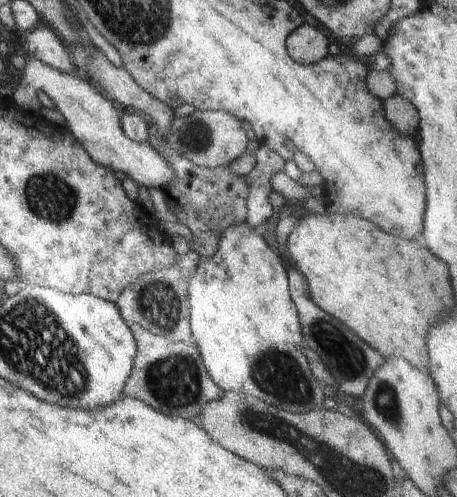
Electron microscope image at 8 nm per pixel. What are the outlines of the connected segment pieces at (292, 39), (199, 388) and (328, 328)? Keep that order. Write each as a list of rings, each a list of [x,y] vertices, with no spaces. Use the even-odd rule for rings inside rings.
[[[302,23],[286,39],[288,54],[299,63],[310,65],[328,56],[330,40],[313,25]]]
[[[131,323],[129,327],[137,344],[137,353],[133,360],[132,376],[124,386],[124,396],[144,400],[166,416],[182,417],[200,425],[203,406],[207,402],[220,400],[224,391],[214,384],[201,354],[198,354],[198,348],[180,341],[176,344],[139,324]]]
[[[280,256],[283,265],[286,269],[287,279],[289,282],[289,291],[297,308],[299,321],[301,324],[301,331],[310,350],[314,351],[322,362],[328,367],[331,375],[337,380],[339,384],[338,390],[340,394],[346,395],[362,395],[372,377],[379,370],[380,366],[384,364],[384,358],[374,352],[368,344],[364,344],[354,332],[350,332],[344,324],[340,324],[334,316],[326,314],[322,308],[318,308],[308,292],[308,282],[306,277],[296,268],[290,256]],[[288,260],[290,262],[288,262]]]

